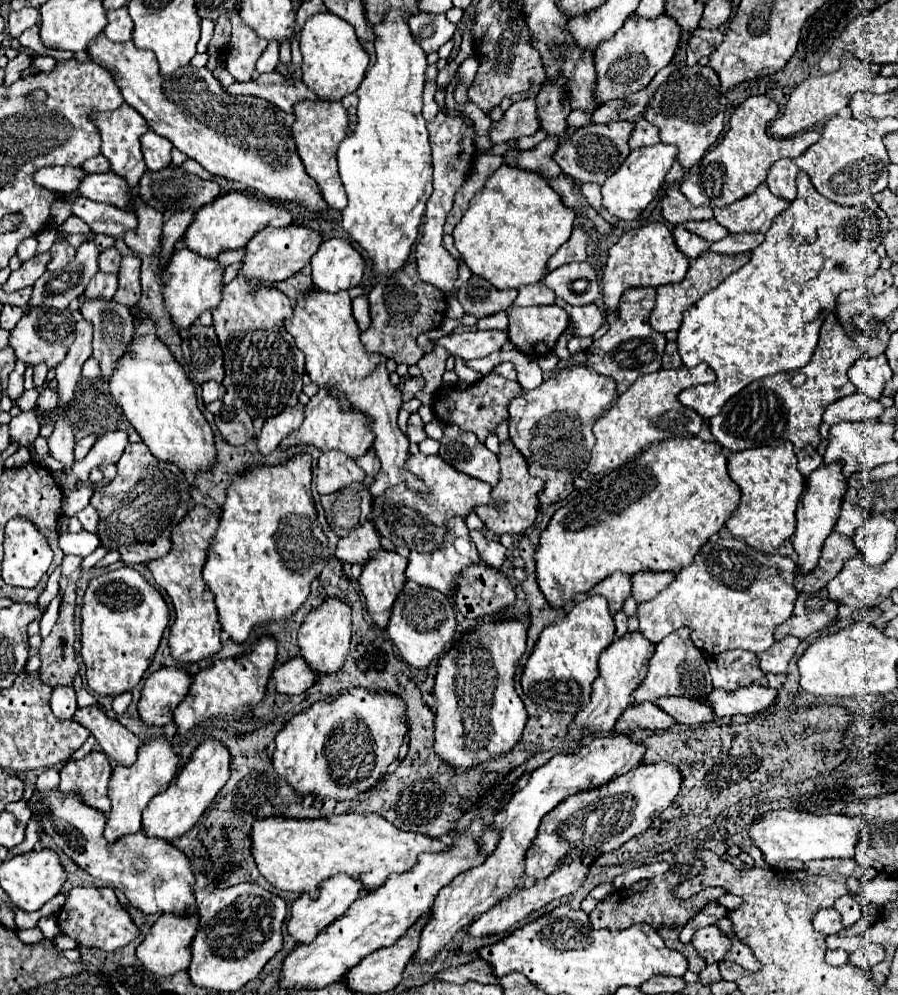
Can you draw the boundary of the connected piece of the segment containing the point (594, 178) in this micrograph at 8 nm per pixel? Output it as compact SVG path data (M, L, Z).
M618 121L618 123L606 123L606 125L588 125L578 129L566 143L562 143L552 159L560 165L564 173L568 173L578 183L598 183L602 185L612 173L618 171L618 167L624 163L624 159L630 153L628 137L632 133L634 125L630 121Z

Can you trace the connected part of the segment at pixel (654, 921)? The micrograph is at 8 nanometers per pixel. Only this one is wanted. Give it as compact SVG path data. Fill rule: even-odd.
M662 873L662 875L656 875L652 879L644 879L644 881L638 881L636 885L632 885L630 889L620 889L620 891L614 891L610 897L606 897L604 901L598 901L596 909L590 913L590 923L594 929L628 929L632 925L638 925L638 923L648 923L652 925L654 929L658 929L658 935L664 937L666 945L674 951L680 951L686 959L688 959L688 969L692 973L700 973L706 963L704 959L700 957L700 953L694 949L692 943L682 943L678 939L682 927L700 911L709 901L716 900L718 897L724 895L722 889L706 889L706 891L700 891L697 895L694 895L692 899L688 901L680 901L674 895L674 887L670 883L670 873Z

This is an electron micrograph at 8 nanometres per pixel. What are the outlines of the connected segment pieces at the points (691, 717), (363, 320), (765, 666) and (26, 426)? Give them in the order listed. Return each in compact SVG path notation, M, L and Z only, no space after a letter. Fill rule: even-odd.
M658 697L656 705L684 725L700 725L714 719L714 713L706 703L690 701L686 697Z
M364 295L354 299L354 319L358 321L360 331L364 331L370 325L370 309L368 309L368 299Z
M784 637L782 641L774 641L774 645L758 655L758 665L764 673L786 673L788 661L794 657L796 649L800 645L800 639L796 637Z
M36 409L24 411L18 417L12 417L10 421L10 437L18 441L22 447L28 447L28 443L34 443L38 431L40 431L40 419Z

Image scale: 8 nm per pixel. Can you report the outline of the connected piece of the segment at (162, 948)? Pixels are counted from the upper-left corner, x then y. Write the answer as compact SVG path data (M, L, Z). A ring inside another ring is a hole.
M172 913L160 915L160 919L150 927L150 933L146 935L146 939L136 949L136 955L152 973L170 975L170 973L188 969L192 959L190 945L196 935L196 929L198 929L198 913L196 915L172 915Z

